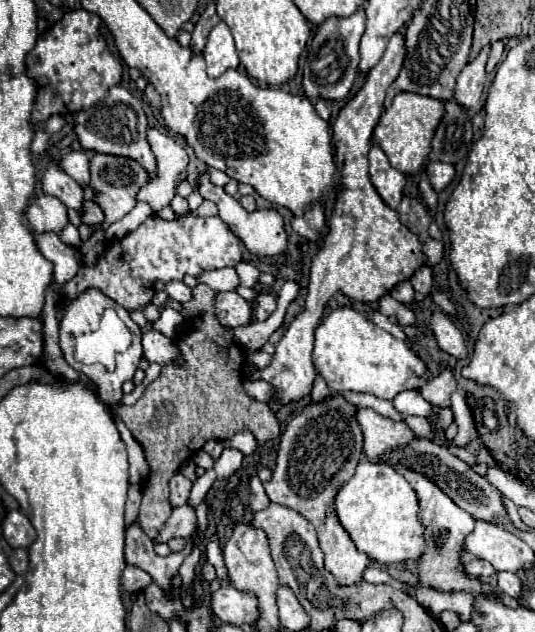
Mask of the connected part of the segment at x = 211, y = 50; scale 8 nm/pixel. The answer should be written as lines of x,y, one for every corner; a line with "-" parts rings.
220,21
210,31
206,47
204,47
202,53
204,53
204,59
206,59
208,77
218,77
226,69
236,69
240,65
232,33
230,33
230,29
224,21

